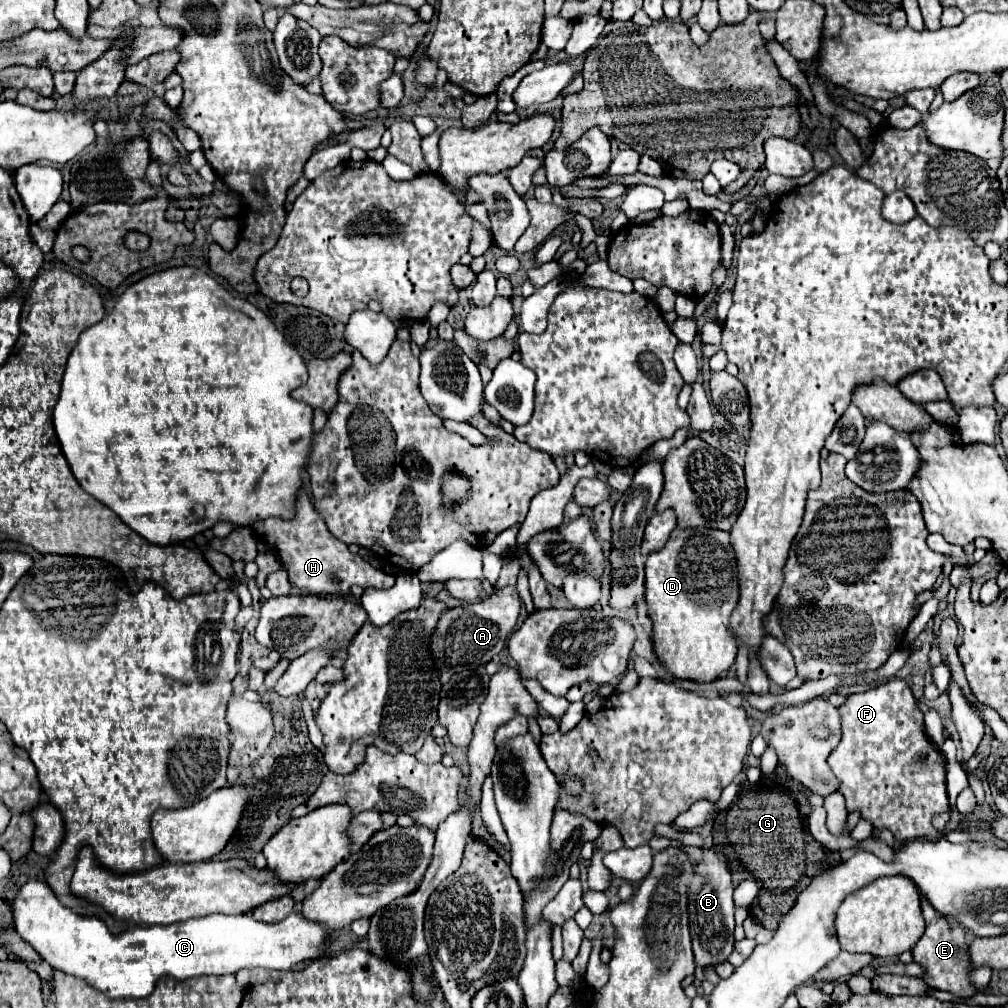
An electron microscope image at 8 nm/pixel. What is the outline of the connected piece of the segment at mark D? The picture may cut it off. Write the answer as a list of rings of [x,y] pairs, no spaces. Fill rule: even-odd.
[[[674,530],[666,546],[652,552],[646,560],[646,602],[652,620],[654,652],[672,678],[714,682],[732,668],[736,660],[736,642],[728,630],[728,620],[738,604],[738,570],[728,532]]]

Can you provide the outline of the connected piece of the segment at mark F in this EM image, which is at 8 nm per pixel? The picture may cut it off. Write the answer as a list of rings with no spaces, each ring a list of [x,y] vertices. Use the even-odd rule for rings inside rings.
[[[890,680],[874,690],[852,694],[844,706],[840,706],[844,734],[838,748],[830,754],[828,764],[840,780],[840,792],[846,798],[848,812],[860,810],[862,818],[870,820],[876,828],[892,830],[898,842],[910,840],[938,840],[940,834],[932,826],[932,816],[944,812],[948,804],[946,792],[946,762],[940,750],[924,736],[924,714],[916,706],[916,700],[904,680]]]

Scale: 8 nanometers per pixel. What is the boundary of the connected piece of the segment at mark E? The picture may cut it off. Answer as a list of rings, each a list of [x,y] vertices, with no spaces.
[[[922,900],[922,914],[926,918],[926,932],[918,940],[918,944],[912,948],[914,962],[924,968],[922,980],[936,990],[950,992],[958,998],[970,998],[978,992],[978,988],[970,982],[972,976],[972,960],[970,960],[970,936],[960,926],[950,926],[948,920],[944,920],[942,914],[936,914],[928,902]]]

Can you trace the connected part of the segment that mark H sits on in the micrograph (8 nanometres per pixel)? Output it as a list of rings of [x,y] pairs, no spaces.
[[[306,490],[300,492],[296,502],[296,516],[294,520],[278,520],[268,518],[260,520],[252,526],[252,530],[266,538],[268,544],[278,552],[280,562],[284,570],[288,572],[290,584],[300,590],[310,590],[310,594],[316,596],[348,596],[348,588],[352,584],[358,584],[362,588],[392,588],[396,578],[394,574],[386,574],[380,568],[374,568],[366,560],[362,560],[358,554],[352,554],[344,542],[328,534],[328,528],[324,526],[324,520],[316,514],[310,496]]]

